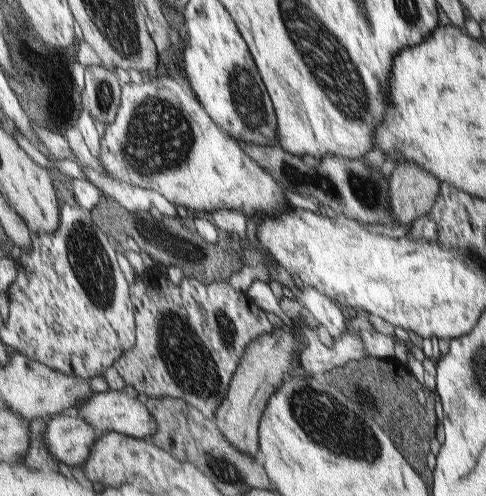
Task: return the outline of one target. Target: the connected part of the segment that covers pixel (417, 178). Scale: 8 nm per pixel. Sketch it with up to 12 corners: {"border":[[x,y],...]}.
{"border":[[395,164],[389,179],[395,224],[430,216],[440,183],[418,164]]}

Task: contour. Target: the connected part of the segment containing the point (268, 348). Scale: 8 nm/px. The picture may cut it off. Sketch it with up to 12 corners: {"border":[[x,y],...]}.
{"border":[[304,320],[254,340],[214,418],[260,456],[259,422],[294,374]]}

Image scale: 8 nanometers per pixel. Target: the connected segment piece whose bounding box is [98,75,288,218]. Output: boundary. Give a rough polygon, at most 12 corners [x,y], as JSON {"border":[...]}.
{"border":[[181,80],[120,81],[98,156],[186,210],[288,210]]}

